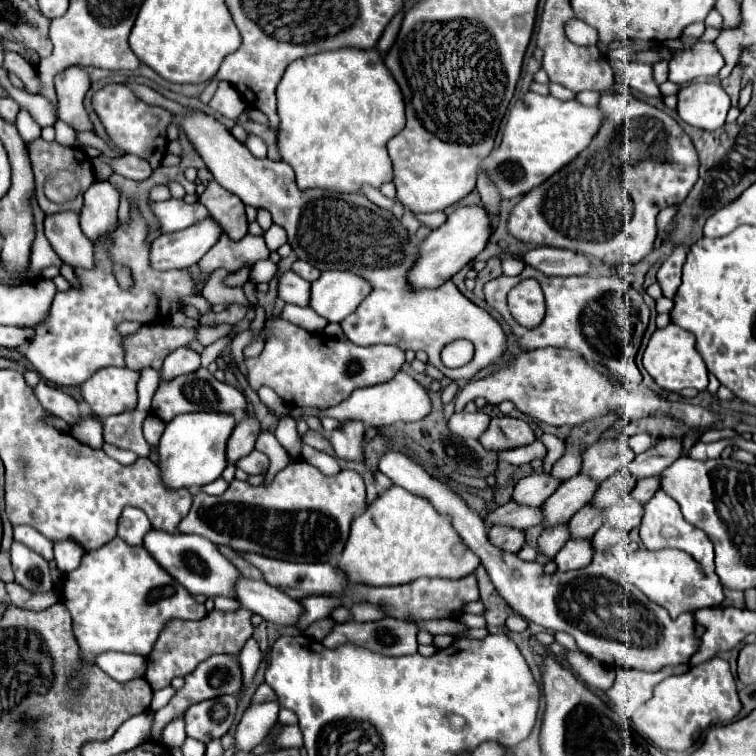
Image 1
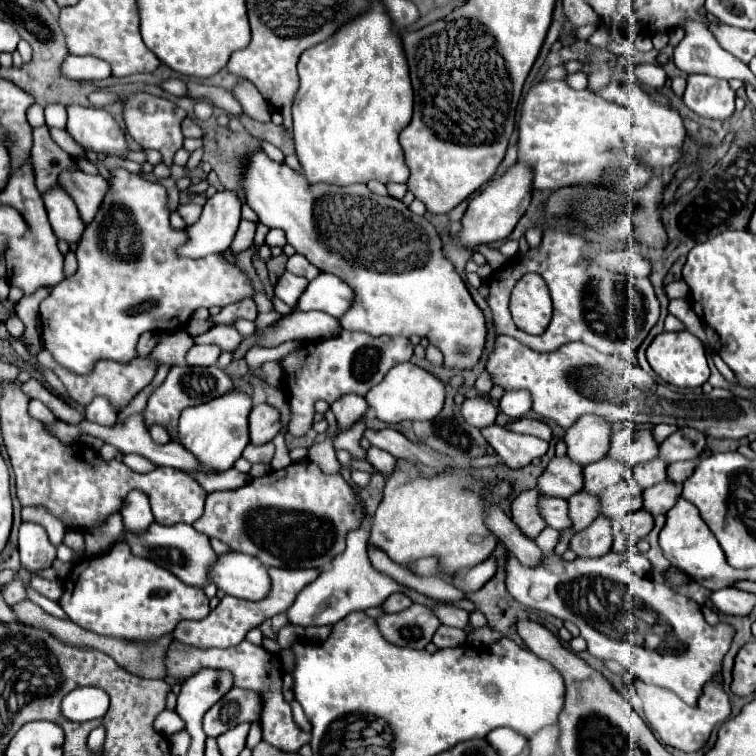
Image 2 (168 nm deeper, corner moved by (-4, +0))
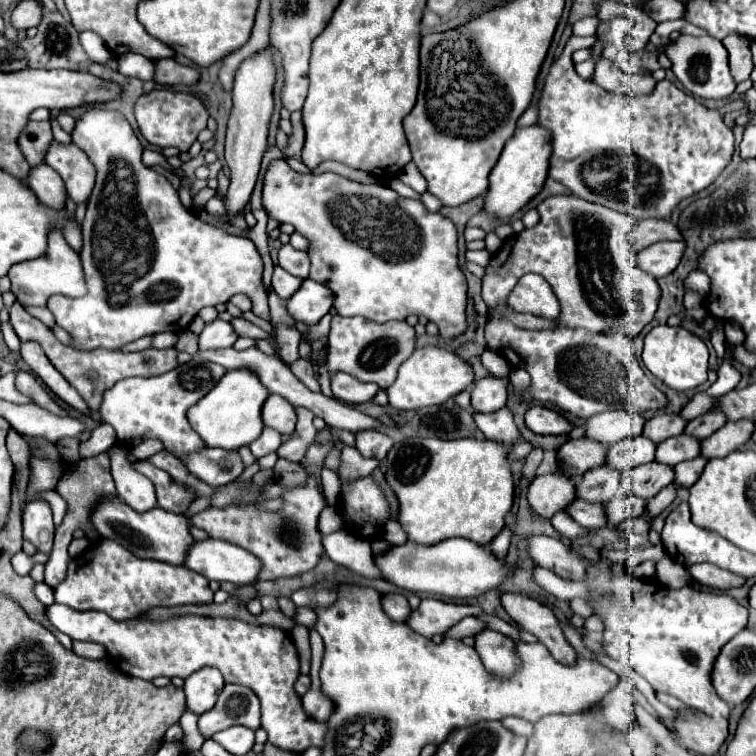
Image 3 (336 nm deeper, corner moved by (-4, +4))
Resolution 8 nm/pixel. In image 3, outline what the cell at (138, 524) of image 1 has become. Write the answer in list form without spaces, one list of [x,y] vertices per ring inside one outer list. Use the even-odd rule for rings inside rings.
[[[116,446],[116,454],[112,454],[112,476],[116,482],[116,492],[122,502],[128,502],[134,510],[150,510],[156,506],[156,494],[152,482],[132,468],[128,460],[128,450]]]

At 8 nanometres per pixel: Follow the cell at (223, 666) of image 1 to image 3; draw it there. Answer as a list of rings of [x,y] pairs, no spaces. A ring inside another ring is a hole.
[[[202,668],[186,678],[184,692],[188,710],[194,714],[204,714],[216,704],[220,690],[224,688],[224,678],[216,668]]]

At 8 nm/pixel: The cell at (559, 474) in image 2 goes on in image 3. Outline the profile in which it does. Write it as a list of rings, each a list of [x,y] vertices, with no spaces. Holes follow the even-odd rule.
[[[580,438],[580,440],[568,440],[558,450],[558,460],[562,462],[562,470],[578,478],[586,470],[592,470],[596,466],[602,466],[606,462],[608,444],[592,440],[592,438]]]

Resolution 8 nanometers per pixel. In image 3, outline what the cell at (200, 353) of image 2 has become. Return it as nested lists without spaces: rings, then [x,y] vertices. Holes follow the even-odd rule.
[[[216,318],[214,322],[206,324],[204,332],[200,334],[200,348],[230,348],[238,340],[238,334],[234,332],[232,324],[226,320]]]

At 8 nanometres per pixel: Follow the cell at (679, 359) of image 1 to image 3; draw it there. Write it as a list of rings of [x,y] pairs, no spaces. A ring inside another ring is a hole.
[[[664,324],[664,326],[652,328],[644,338],[642,362],[652,372],[652,376],[656,376],[668,388],[678,390],[678,392],[692,390],[708,380],[708,376],[706,376],[706,372],[708,372],[708,346],[704,344],[704,340],[700,340],[698,336],[694,336],[692,332],[688,332],[682,326],[666,326]]]

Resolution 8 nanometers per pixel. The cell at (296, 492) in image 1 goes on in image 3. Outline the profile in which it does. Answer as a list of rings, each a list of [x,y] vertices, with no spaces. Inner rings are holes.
[[[308,478],[308,484],[294,490],[282,490],[278,484],[266,484],[264,486],[264,500],[272,496],[284,498],[284,508],[280,512],[262,512],[256,510],[256,504],[238,508],[228,506],[224,510],[208,508],[204,512],[198,512],[190,518],[190,524],[202,528],[208,532],[208,536],[226,540],[230,544],[236,544],[248,552],[252,552],[260,562],[260,574],[256,580],[276,580],[276,578],[288,578],[298,576],[308,570],[312,570],[320,556],[322,556],[322,538],[318,532],[318,516],[322,508],[326,506],[326,500],[312,478]]]

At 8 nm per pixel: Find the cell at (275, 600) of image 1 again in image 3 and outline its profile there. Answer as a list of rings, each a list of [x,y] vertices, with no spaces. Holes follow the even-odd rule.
[[[214,538],[194,542],[186,552],[184,566],[208,580],[230,580],[236,586],[254,584],[256,574],[260,572],[260,560],[254,554]]]

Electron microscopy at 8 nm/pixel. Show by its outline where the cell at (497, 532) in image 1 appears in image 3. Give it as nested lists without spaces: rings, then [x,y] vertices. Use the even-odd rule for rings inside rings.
[[[562,470],[536,476],[528,486],[528,502],[536,516],[552,518],[552,514],[564,510],[572,500],[576,500],[576,480]]]

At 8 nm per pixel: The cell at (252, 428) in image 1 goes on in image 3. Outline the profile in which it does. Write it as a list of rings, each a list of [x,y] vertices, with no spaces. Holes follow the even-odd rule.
[[[270,394],[262,408],[262,420],[280,434],[292,434],[296,428],[296,408],[286,398]]]

